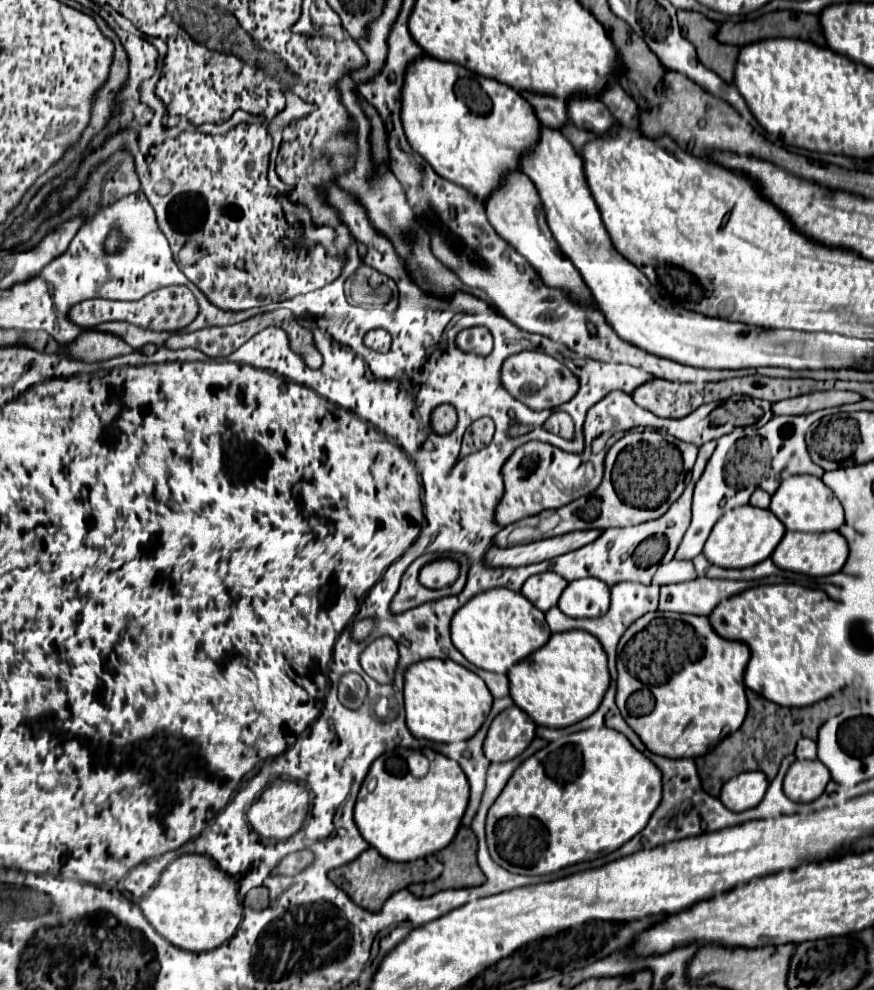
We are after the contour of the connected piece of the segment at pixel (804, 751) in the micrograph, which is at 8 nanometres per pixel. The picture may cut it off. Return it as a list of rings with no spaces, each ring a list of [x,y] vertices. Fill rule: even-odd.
[[[800,739],[796,747],[796,757],[798,759],[816,759],[816,743],[812,739]]]

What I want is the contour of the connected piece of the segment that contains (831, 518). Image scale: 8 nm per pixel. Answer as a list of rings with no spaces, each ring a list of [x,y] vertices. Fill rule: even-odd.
[[[794,475],[782,481],[778,491],[772,495],[770,511],[780,517],[788,531],[836,531],[844,525],[844,511],[838,497],[834,497],[832,489],[814,475]]]

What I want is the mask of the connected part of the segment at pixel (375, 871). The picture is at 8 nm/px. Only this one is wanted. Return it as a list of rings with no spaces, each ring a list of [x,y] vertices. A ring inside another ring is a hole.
[[[366,849],[358,859],[354,859],[352,863],[332,869],[328,873],[330,881],[336,883],[342,891],[346,891],[350,895],[352,901],[356,901],[360,907],[368,909],[368,911],[380,911],[382,905],[400,889],[406,889],[412,883],[422,883],[422,881],[430,881],[434,879],[434,871],[432,867],[422,859],[422,861],[412,861],[412,863],[394,863],[394,861],[386,861],[386,857],[382,857],[376,849]]]

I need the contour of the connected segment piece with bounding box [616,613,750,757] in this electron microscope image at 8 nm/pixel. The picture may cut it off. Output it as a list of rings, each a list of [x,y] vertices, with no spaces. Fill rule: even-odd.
[[[668,613],[670,619],[690,623],[696,633],[706,637],[702,659],[688,663],[668,683],[648,689],[638,677],[630,675],[620,665],[616,705],[628,725],[640,735],[652,753],[664,757],[698,757],[718,745],[724,735],[736,731],[748,711],[744,669],[750,659],[750,649],[742,641],[728,641],[720,637],[706,615],[680,615]],[[642,697],[642,699],[640,699]]]

